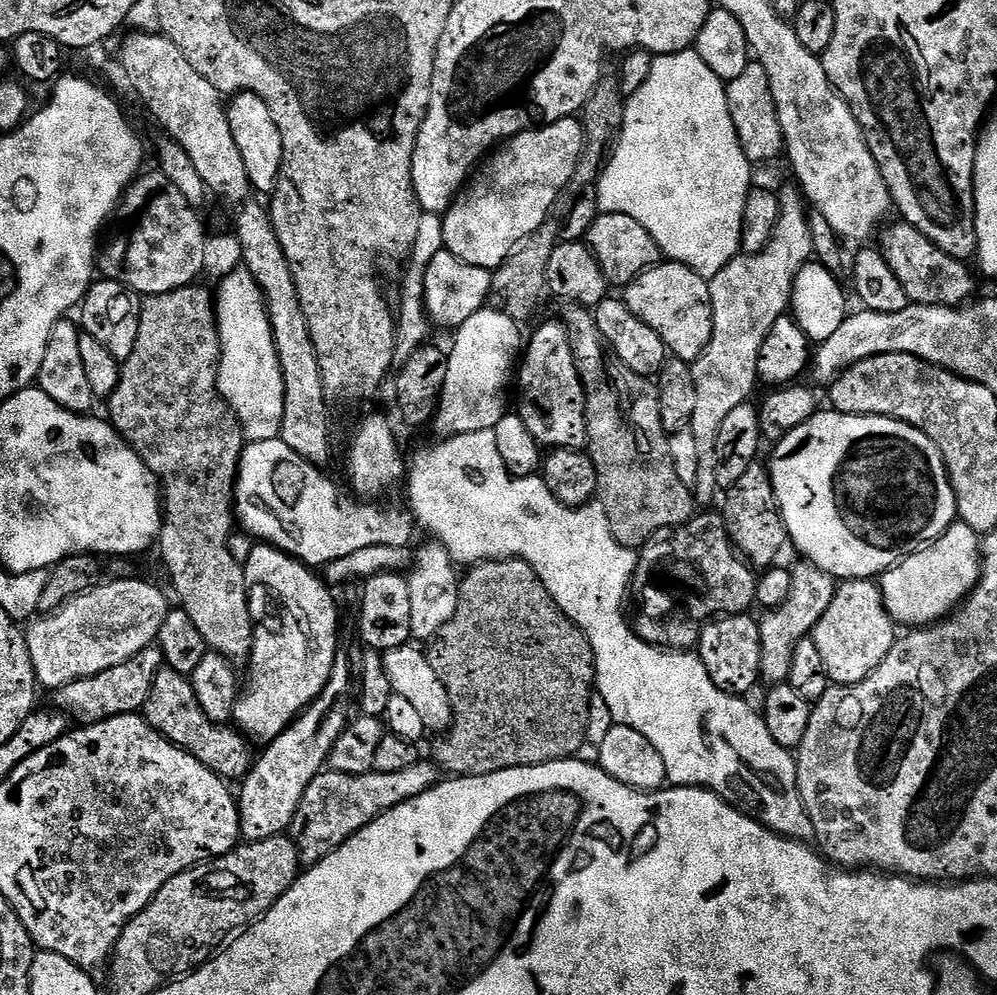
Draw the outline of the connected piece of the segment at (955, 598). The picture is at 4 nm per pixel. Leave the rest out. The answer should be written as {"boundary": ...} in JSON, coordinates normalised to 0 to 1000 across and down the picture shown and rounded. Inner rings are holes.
{"boundary":[[[960,525],[953,528],[938,545],[924,551],[916,559],[908,559],[898,571],[886,576],[881,583],[883,596],[887,598],[887,612],[896,624],[900,628],[912,627],[912,632],[922,633],[948,622],[983,584],[984,546],[984,540],[973,533],[973,529]]]}

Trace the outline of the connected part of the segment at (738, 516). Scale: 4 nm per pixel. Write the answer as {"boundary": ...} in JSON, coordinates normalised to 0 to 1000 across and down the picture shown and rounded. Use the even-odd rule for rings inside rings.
{"boundary":[[[756,464],[748,471],[748,476],[744,476],[744,480],[740,480],[740,484],[736,484],[734,490],[729,491],[726,503],[726,511],[724,510],[724,518],[726,521],[726,532],[730,535],[730,540],[734,543],[734,548],[738,550],[738,554],[754,568],[758,573],[769,573],[779,566],[778,563],[782,559],[782,551],[790,551],[792,544],[790,542],[790,534],[786,528],[786,522],[782,519],[782,513],[778,510],[778,497],[774,491],[774,477],[770,475],[770,466],[764,464]]]}

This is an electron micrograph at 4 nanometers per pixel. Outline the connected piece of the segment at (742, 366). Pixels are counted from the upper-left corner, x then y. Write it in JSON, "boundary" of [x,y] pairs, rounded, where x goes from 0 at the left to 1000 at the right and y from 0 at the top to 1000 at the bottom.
{"boundary":[[[801,188],[781,190],[782,214],[780,223],[776,227],[776,235],[772,243],[760,255],[745,255],[737,257],[733,263],[720,275],[710,281],[712,304],[715,308],[715,338],[707,354],[694,366],[696,384],[700,388],[700,400],[696,407],[696,416],[692,427],[696,441],[700,443],[700,480],[696,487],[696,503],[699,508],[710,509],[720,497],[718,489],[718,449],[720,436],[724,432],[724,423],[728,416],[736,412],[736,408],[751,405],[753,396],[760,390],[758,365],[760,352],[764,352],[764,344],[768,344],[768,336],[772,336],[772,328],[780,324],[790,313],[794,304],[796,283],[802,272],[815,260],[814,236],[810,222],[811,210],[808,208],[807,198]]]}

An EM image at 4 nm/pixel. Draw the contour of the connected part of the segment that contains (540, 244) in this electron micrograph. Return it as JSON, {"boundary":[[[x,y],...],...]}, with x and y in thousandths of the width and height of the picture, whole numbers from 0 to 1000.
{"boundary":[[[603,79],[602,85],[592,94],[586,104],[584,124],[586,126],[586,146],[580,167],[576,171],[576,179],[570,184],[564,196],[554,208],[553,219],[532,239],[524,239],[524,243],[510,256],[510,262],[493,273],[493,289],[490,291],[488,305],[497,313],[508,316],[513,322],[527,324],[538,314],[542,301],[548,297],[548,266],[552,263],[552,255],[556,255],[560,244],[560,221],[567,214],[568,207],[574,202],[576,195],[585,189],[593,189],[602,180],[603,172],[611,160],[612,154],[626,126],[626,107],[628,97],[622,93],[622,85],[617,79]]]}

